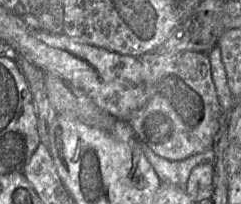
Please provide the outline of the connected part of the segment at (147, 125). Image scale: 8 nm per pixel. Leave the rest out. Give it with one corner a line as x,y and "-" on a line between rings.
148,52
138,59
143,68
148,102
128,120
135,137
170,161
182,161
212,149
222,121
222,107
212,79
208,53

